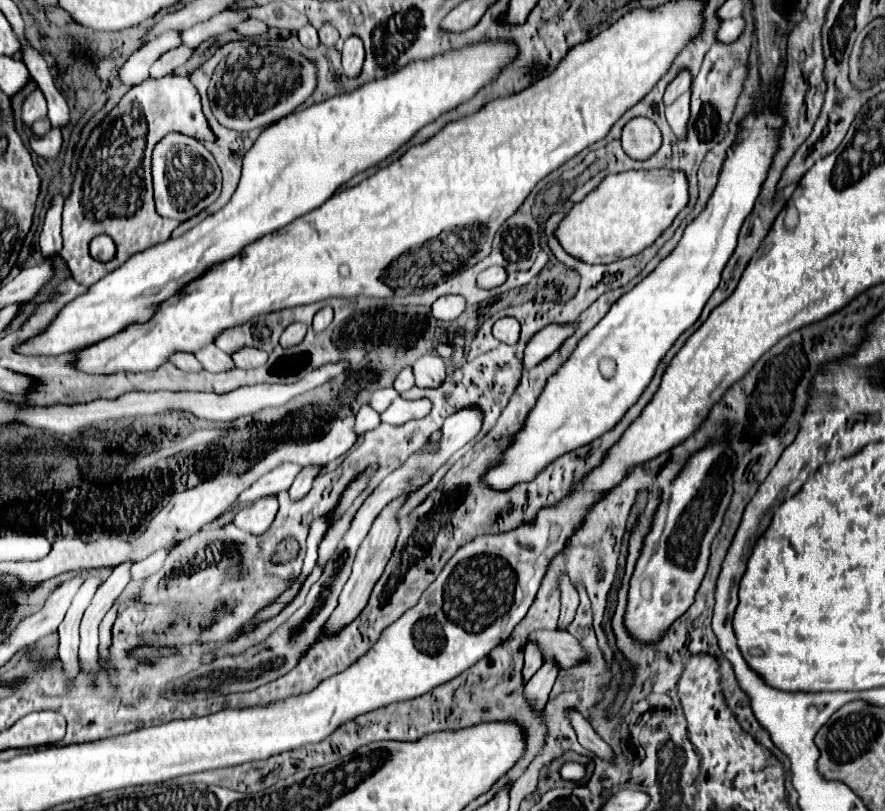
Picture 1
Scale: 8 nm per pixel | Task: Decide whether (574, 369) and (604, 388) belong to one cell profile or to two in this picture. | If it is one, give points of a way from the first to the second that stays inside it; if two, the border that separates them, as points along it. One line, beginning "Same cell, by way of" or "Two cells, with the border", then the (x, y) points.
Same cell, by way of (588, 382)

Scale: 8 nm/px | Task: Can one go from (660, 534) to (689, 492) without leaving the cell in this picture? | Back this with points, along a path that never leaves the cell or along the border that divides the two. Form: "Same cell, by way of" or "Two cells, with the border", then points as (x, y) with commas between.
Same cell, by way of (664, 535), (671, 520)

